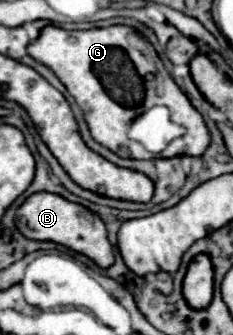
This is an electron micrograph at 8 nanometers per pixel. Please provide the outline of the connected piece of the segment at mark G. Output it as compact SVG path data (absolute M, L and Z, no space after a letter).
M46 25L38 39L28 47L30 57L38 63L50 67L58 79L64 83L68 93L74 97L76 105L82 109L88 123L90 135L96 143L108 147L120 157L130 159L152 159L154 153L144 149L138 141L128 139L128 125L154 105L164 105L170 109L170 119L186 129L180 139L174 139L160 157L180 157L180 155L202 155L210 143L210 133L202 115L192 107L188 97L172 81L170 73L164 69L160 57L140 47L132 47L130 35L132 27L114 25L106 29L88 31L66 31L54 25Z

